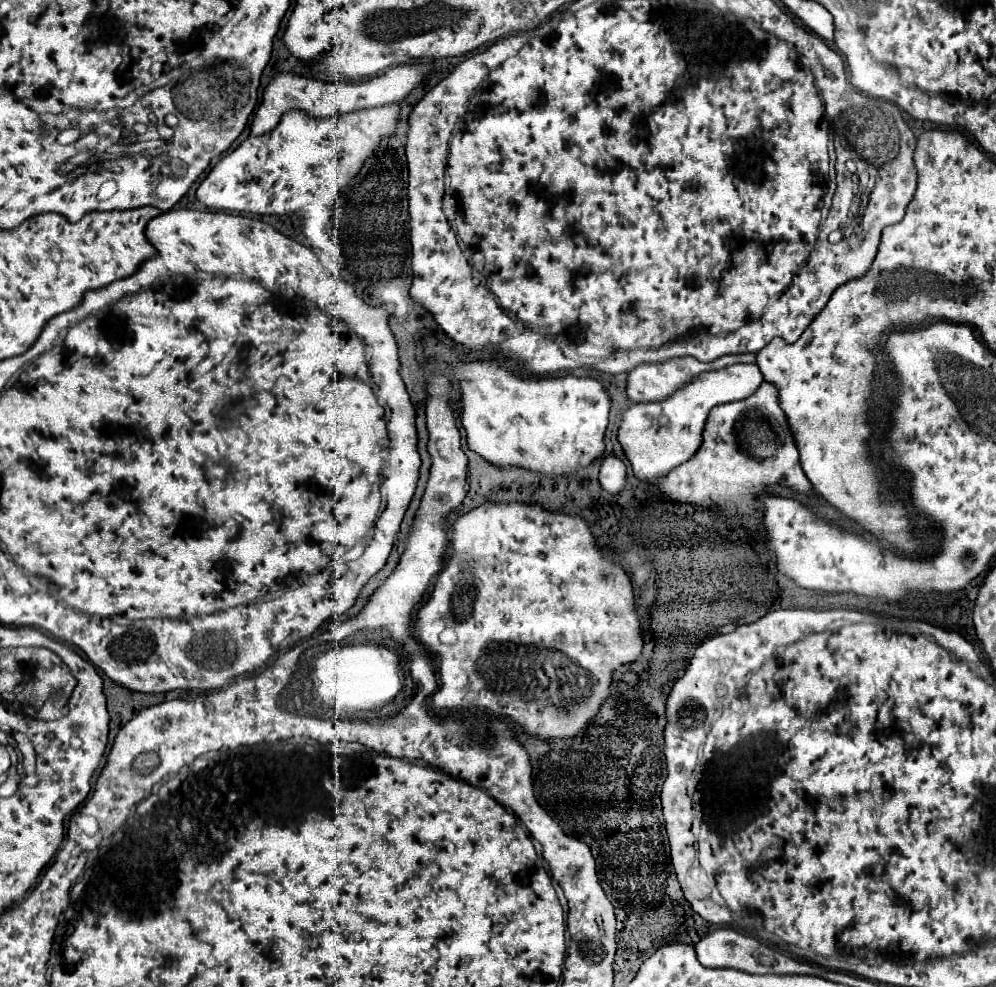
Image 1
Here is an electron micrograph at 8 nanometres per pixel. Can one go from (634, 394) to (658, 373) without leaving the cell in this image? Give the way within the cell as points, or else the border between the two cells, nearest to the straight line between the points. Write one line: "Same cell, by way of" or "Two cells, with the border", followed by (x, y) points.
Same cell, by way of (639, 373)

